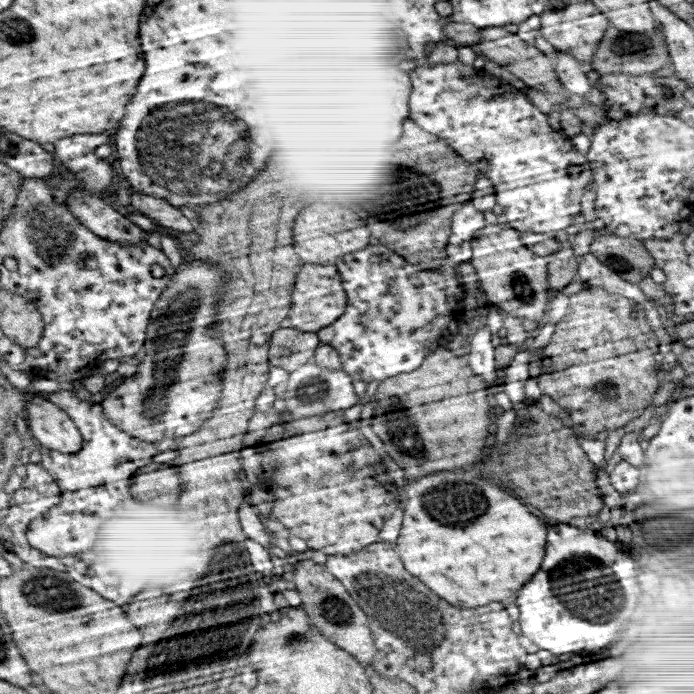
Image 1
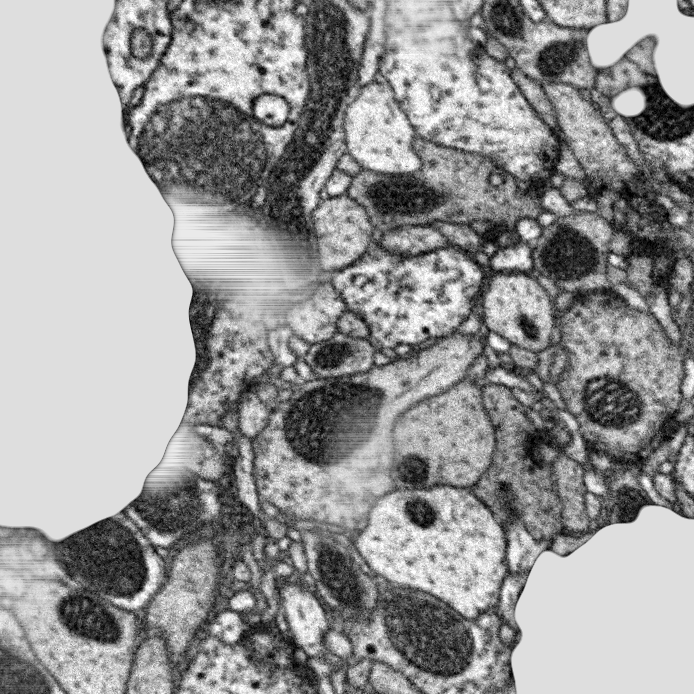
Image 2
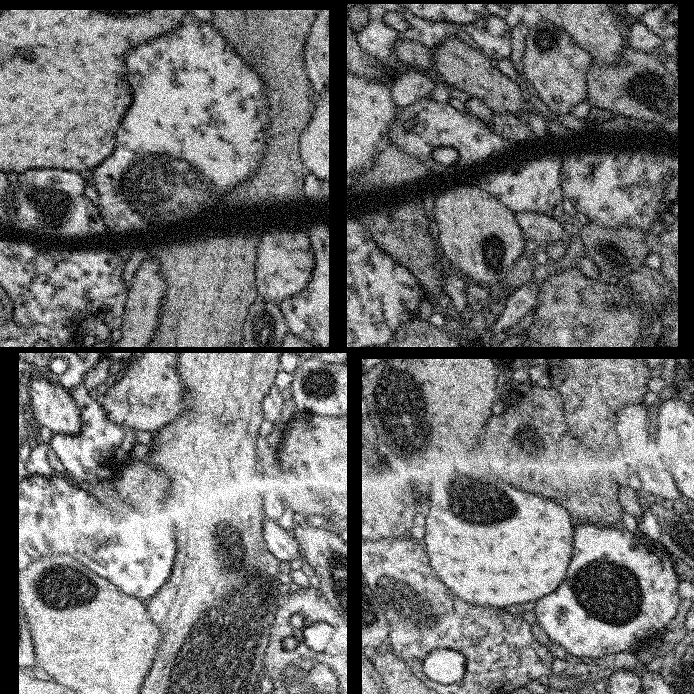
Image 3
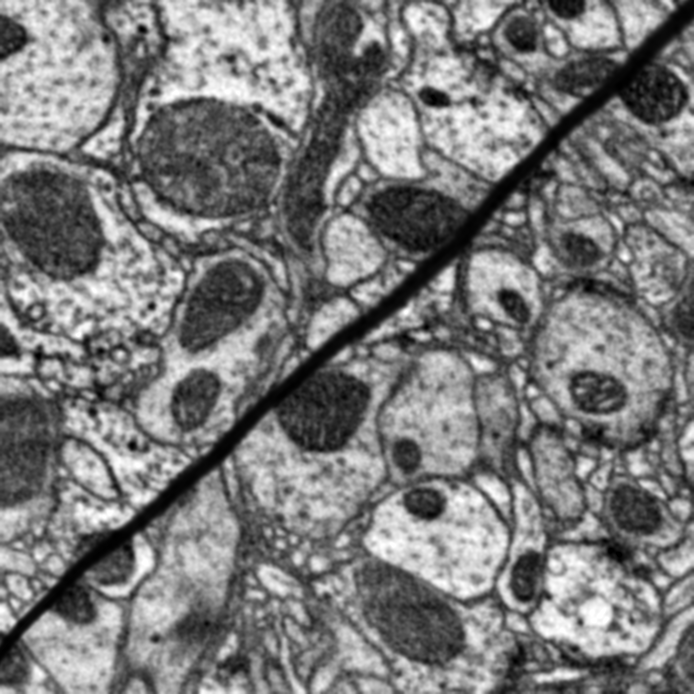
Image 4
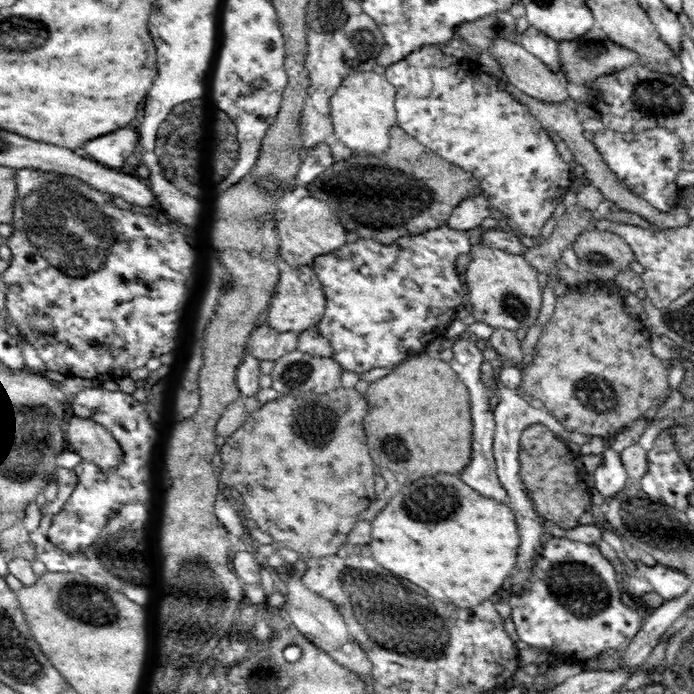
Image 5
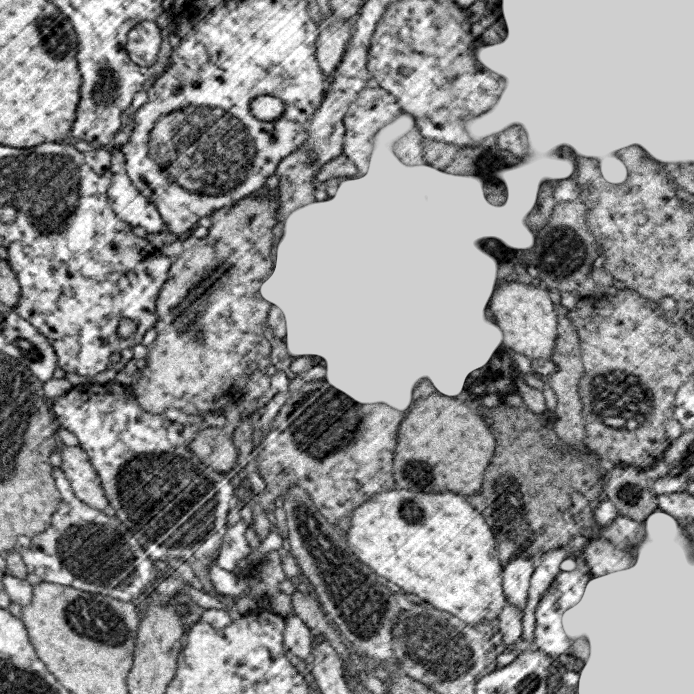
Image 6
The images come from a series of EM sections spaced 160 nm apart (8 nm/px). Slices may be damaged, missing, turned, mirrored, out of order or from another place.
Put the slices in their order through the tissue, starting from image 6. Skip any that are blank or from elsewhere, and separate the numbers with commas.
6, 2, 4, 5, 1, 3

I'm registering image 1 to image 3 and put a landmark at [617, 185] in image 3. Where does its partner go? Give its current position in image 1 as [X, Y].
[643, 212]

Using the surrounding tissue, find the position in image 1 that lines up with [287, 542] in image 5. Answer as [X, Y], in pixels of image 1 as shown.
[305, 543]

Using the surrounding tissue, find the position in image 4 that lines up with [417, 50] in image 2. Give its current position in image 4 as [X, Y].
[426, 59]

